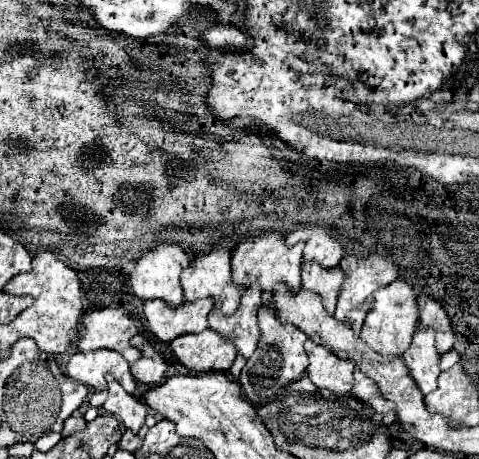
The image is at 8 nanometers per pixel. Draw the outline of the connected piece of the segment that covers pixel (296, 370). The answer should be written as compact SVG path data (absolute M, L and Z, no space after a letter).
M262 307L258 311L258 325L260 325L260 341L258 341L258 349L256 353L246 361L242 373L240 373L240 387L244 391L244 397L248 403L252 403L254 407L260 407L268 401L268 397L276 395L278 389L290 385L292 381L298 381L304 371L306 371L306 351L304 351L304 343L306 343L306 335L302 331L298 331L296 327L288 325L288 323L280 323L278 317L266 307Z

